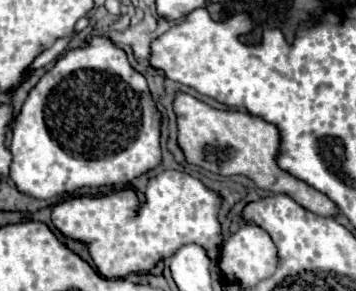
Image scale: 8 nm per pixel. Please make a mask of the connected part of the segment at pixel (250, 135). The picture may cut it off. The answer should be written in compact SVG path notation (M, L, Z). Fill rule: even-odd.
M187 93L175 95L173 111L177 115L177 145L183 151L187 163L203 167L217 175L245 175L259 189L289 195L299 205L303 205L305 209L317 215L323 217L337 215L337 207L327 195L315 191L313 187L305 185L303 181L291 177L289 173L277 167L275 155L279 147L279 131L275 125L259 117L253 117L249 113L239 113L231 109L225 111L213 109Z

